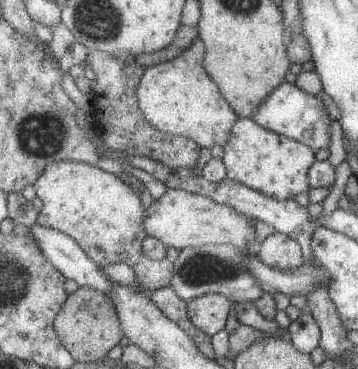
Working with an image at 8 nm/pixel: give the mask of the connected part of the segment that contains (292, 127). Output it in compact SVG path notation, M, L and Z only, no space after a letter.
M283 83L277 90L269 95L268 101L265 101L255 119L263 128L276 132L278 135L289 137L299 141L313 151L328 148L331 141L331 113L325 107L325 103L321 101L319 95L309 95L308 92L302 91L297 85L291 83Z

